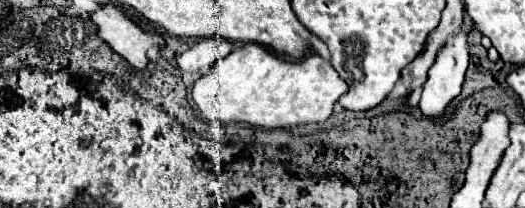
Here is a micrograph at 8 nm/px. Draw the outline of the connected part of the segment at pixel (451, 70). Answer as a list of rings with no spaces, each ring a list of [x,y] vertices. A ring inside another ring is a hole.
[[[461,28],[453,38],[437,52],[433,66],[429,68],[429,80],[421,94],[421,112],[427,118],[439,118],[445,114],[447,104],[461,94],[461,84],[469,64],[469,28]]]

